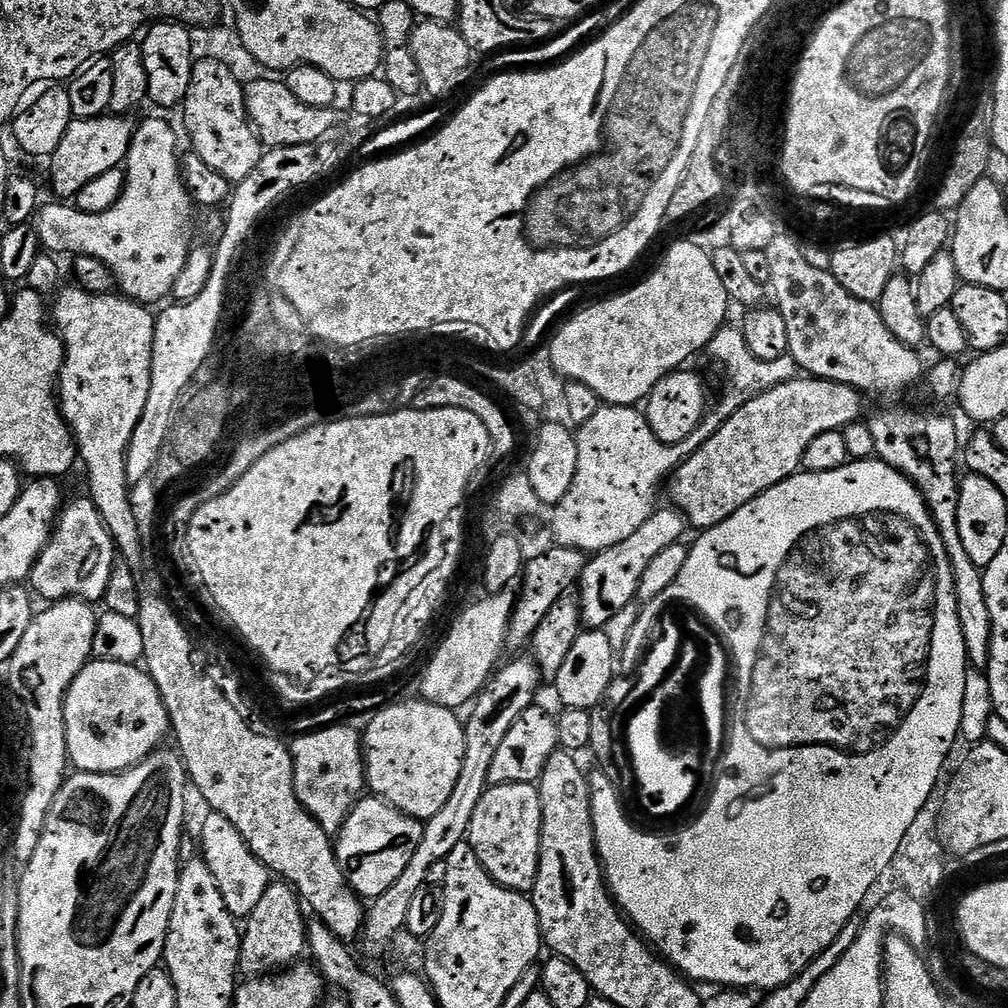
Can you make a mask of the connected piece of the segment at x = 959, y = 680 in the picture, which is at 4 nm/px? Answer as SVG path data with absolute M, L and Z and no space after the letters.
M873 458L871 460L852 460L842 465L838 470L829 472L806 472L799 471L790 479L780 483L779 488L766 490L763 496L759 496L753 503L742 506L740 511L732 515L730 520L725 520L722 526L707 529L706 534L700 540L700 544L691 545L690 559L684 567L684 575L676 579L672 592L680 596L690 598L692 602L699 604L704 612L715 620L720 628L724 629L726 638L734 642L734 648L750 648L750 650L735 650L738 654L752 654L756 656L756 662L742 662L739 660L738 667L744 668L744 676L748 676L746 688L739 688L738 708L734 719L734 738L731 740L731 752L728 753L728 760L712 772L712 792L704 796L704 804L696 804L692 808L692 820L684 820L684 824L668 824L668 828L656 828L652 832L650 828L650 838L645 836L635 836L632 828L620 820L620 808L616 808L616 796L612 796L612 791L616 789L606 778L604 773L596 770L591 773L590 787L592 790L592 821L594 822L594 834L596 835L596 852L600 855L600 863L604 869L604 879L608 885L609 892L616 902L616 907L624 913L633 928L648 941L649 945L659 955L663 956L677 972L683 974L689 981L700 984L725 984L723 987L728 990L753 990L752 988L764 988L771 990L780 988L786 982L790 982L861 911L861 904L866 895L866 890L881 883L886 866L890 866L891 859L898 851L898 846L902 843L902 838L908 837L910 826L914 823L914 818L925 806L926 800L934 795L941 782L940 772L946 762L947 755L950 754L951 747L954 746L956 736L960 735L960 723L962 722L962 694L966 690L966 678L970 671L968 655L966 654L966 642L962 638L962 626L958 622L958 606L956 605L956 587L952 577L952 563L948 557L948 551L944 545L943 538L938 534L938 526L932 517L932 511L928 508L928 503L922 498L922 494L915 488L911 480L906 479L898 470L894 470L885 460Z

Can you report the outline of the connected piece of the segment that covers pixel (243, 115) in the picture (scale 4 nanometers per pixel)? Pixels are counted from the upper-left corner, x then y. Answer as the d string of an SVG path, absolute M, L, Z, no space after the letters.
M197 60L192 65L192 77L182 103L184 128L192 139L191 151L210 170L218 170L222 178L233 182L253 173L266 148L249 119L244 100L245 85L240 84L220 61Z

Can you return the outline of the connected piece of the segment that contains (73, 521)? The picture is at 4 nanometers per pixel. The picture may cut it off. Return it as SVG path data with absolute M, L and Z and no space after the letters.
M83 498L71 504L72 501L61 511L52 537L32 567L30 588L44 602L69 598L100 602L106 594L106 586L110 586L110 574L118 562L117 548L92 500Z

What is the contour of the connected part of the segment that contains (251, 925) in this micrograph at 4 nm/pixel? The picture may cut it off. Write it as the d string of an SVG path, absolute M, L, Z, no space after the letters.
M280 878L273 879L268 883L266 892L258 901L258 906L254 906L252 913L247 916L240 937L240 968L243 971L248 971L249 977L275 974L297 963L303 957L300 955L305 955L308 942L308 924L306 919L304 920L304 912L306 916L305 905L291 884Z

